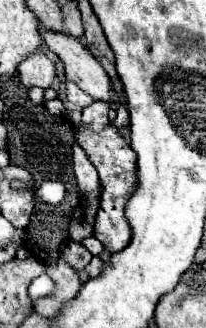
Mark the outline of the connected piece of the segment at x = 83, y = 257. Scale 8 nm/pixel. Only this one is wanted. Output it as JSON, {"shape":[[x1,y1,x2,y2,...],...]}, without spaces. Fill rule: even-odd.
{"shape":[[69,241,69,243,65,243,65,245,61,247,61,258,65,259,73,269,81,271,81,269,85,269,85,267,89,265,91,253,89,253,87,249,83,249,81,243]]}

